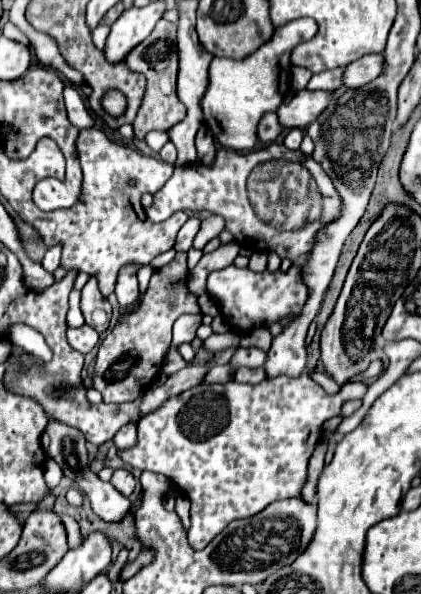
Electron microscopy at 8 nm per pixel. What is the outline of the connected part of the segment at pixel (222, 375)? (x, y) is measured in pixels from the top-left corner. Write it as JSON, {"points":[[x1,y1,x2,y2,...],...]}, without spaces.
{"points":[[215,366,215,368,211,368,211,370,207,372,207,376,203,378,203,382,205,382,205,384,213,384,213,382,229,382,231,378,233,378,231,368,227,368,227,366]]}

